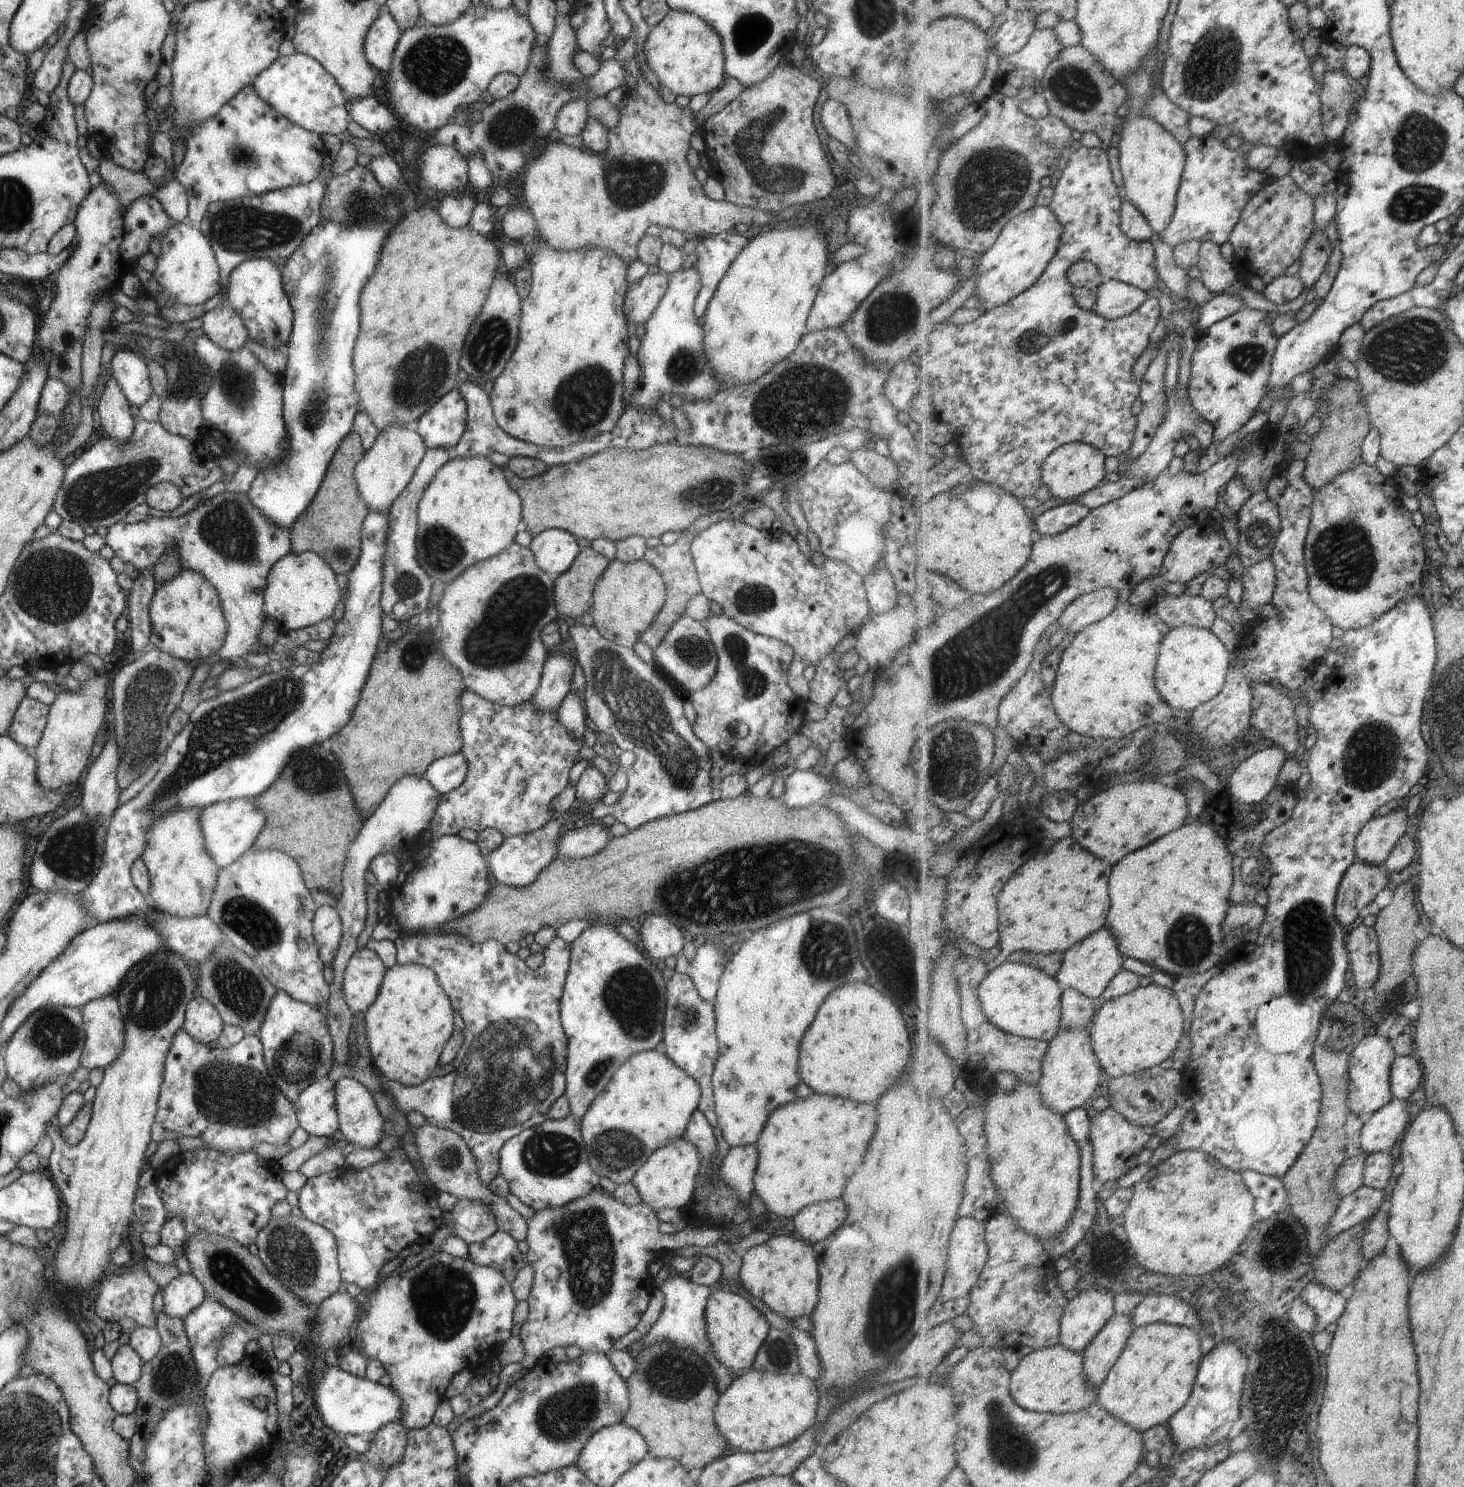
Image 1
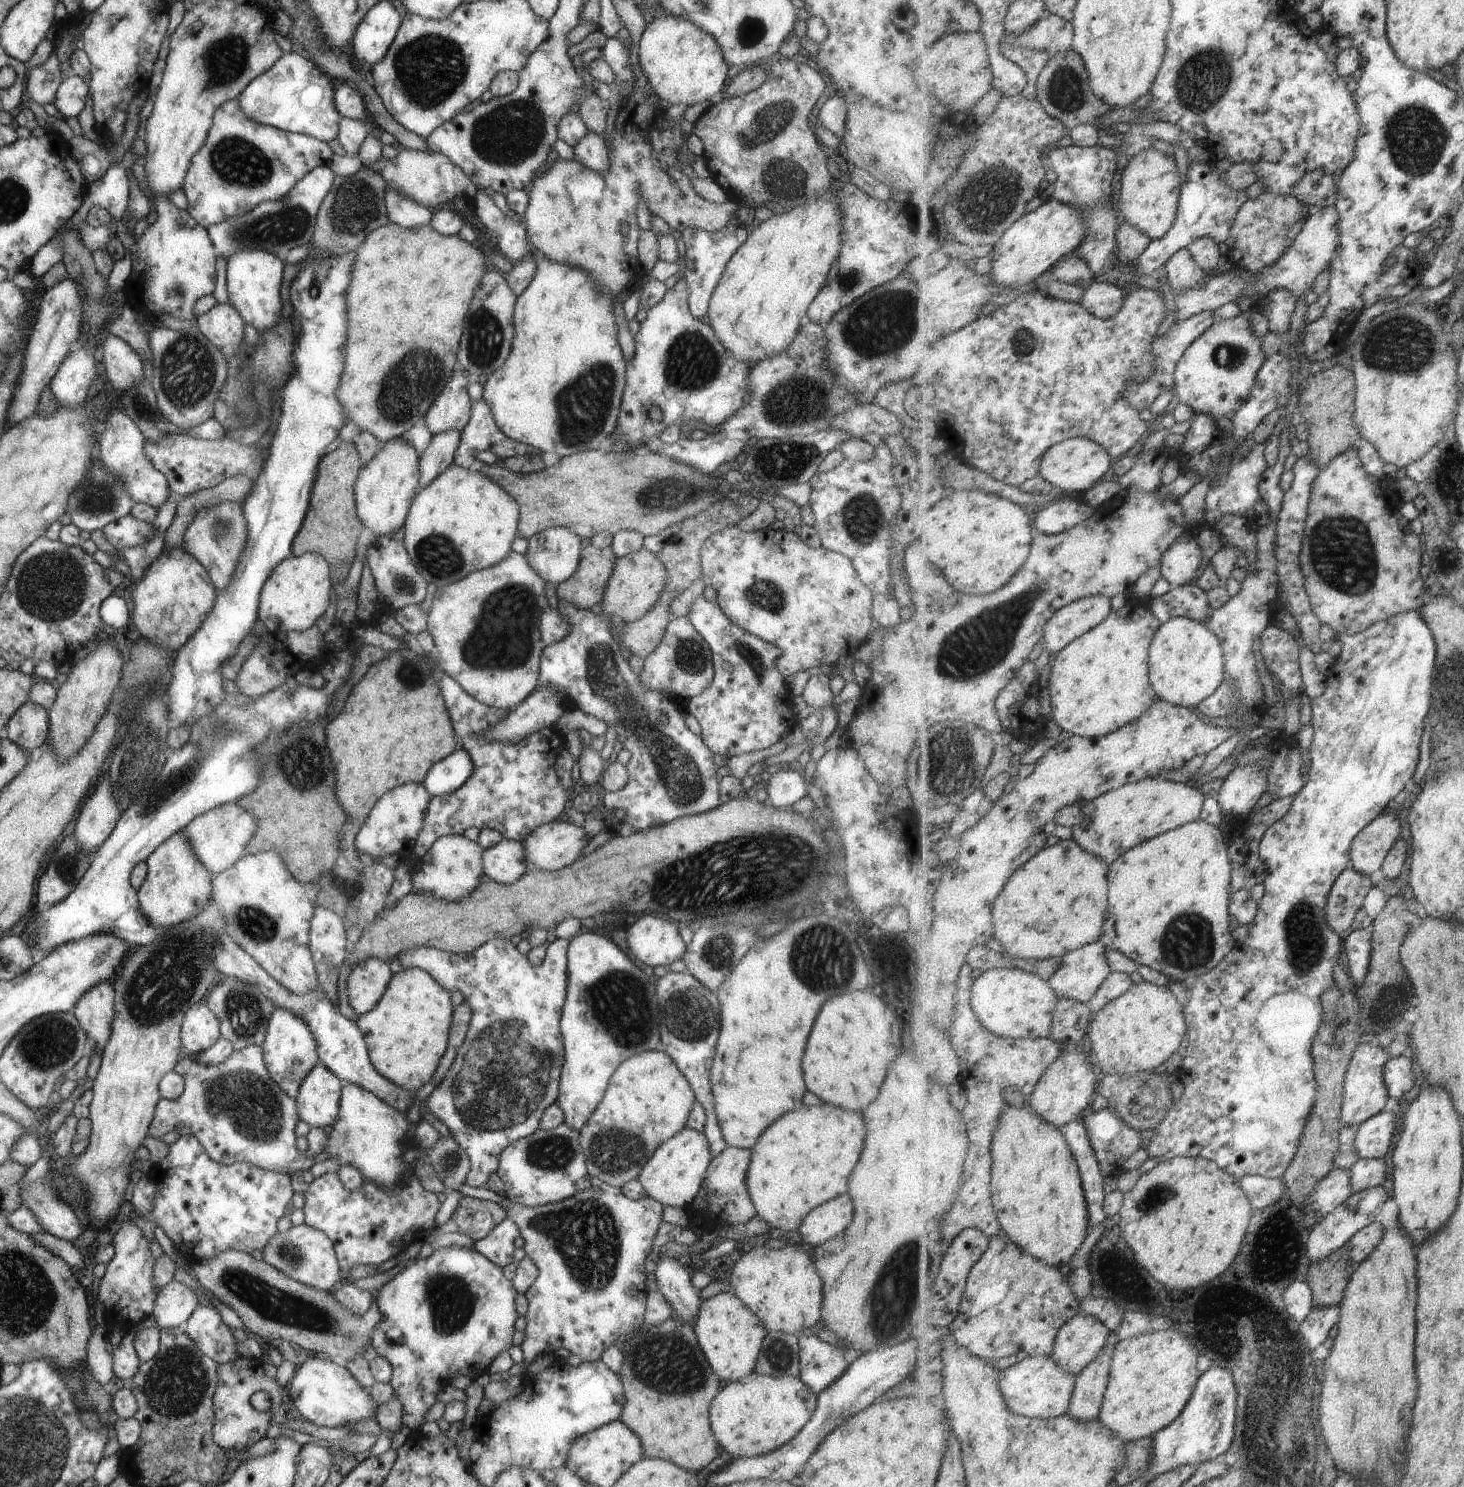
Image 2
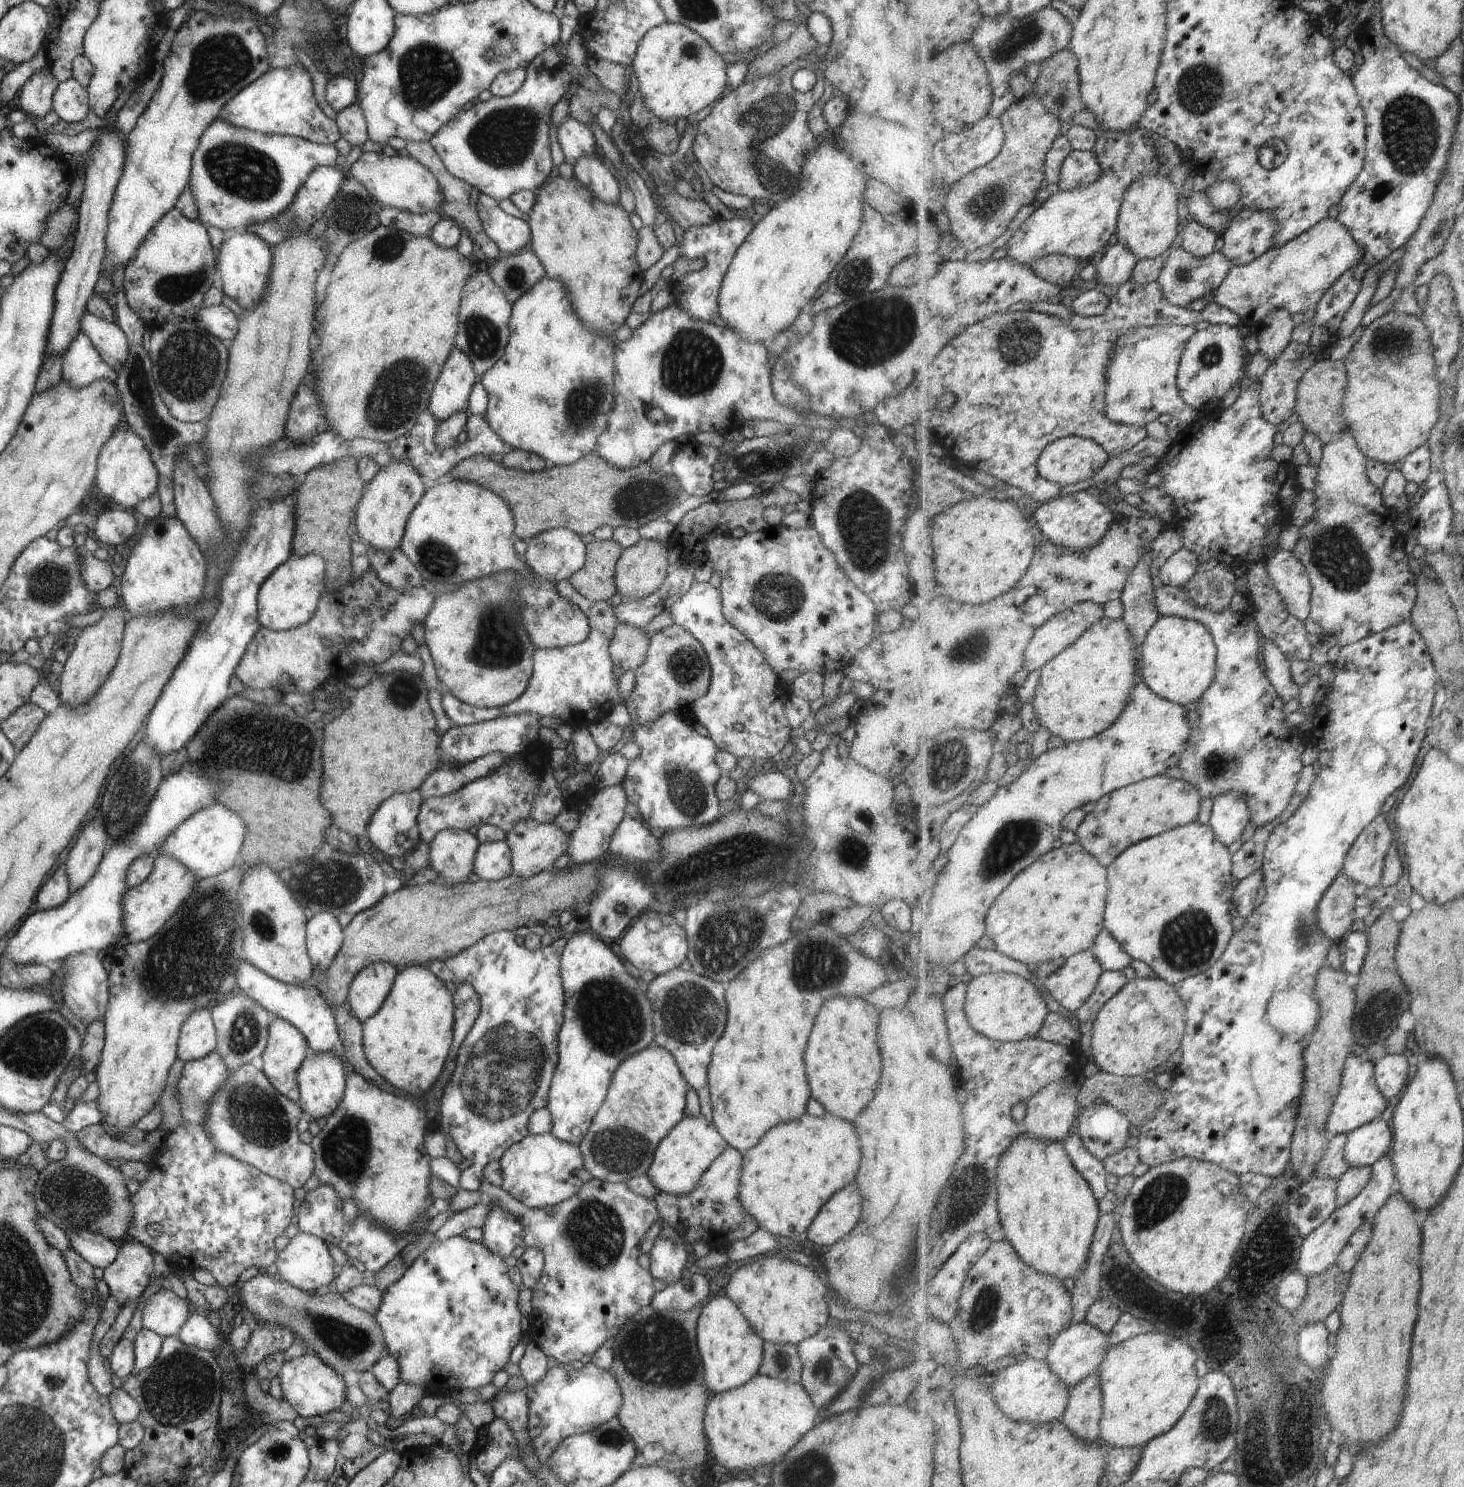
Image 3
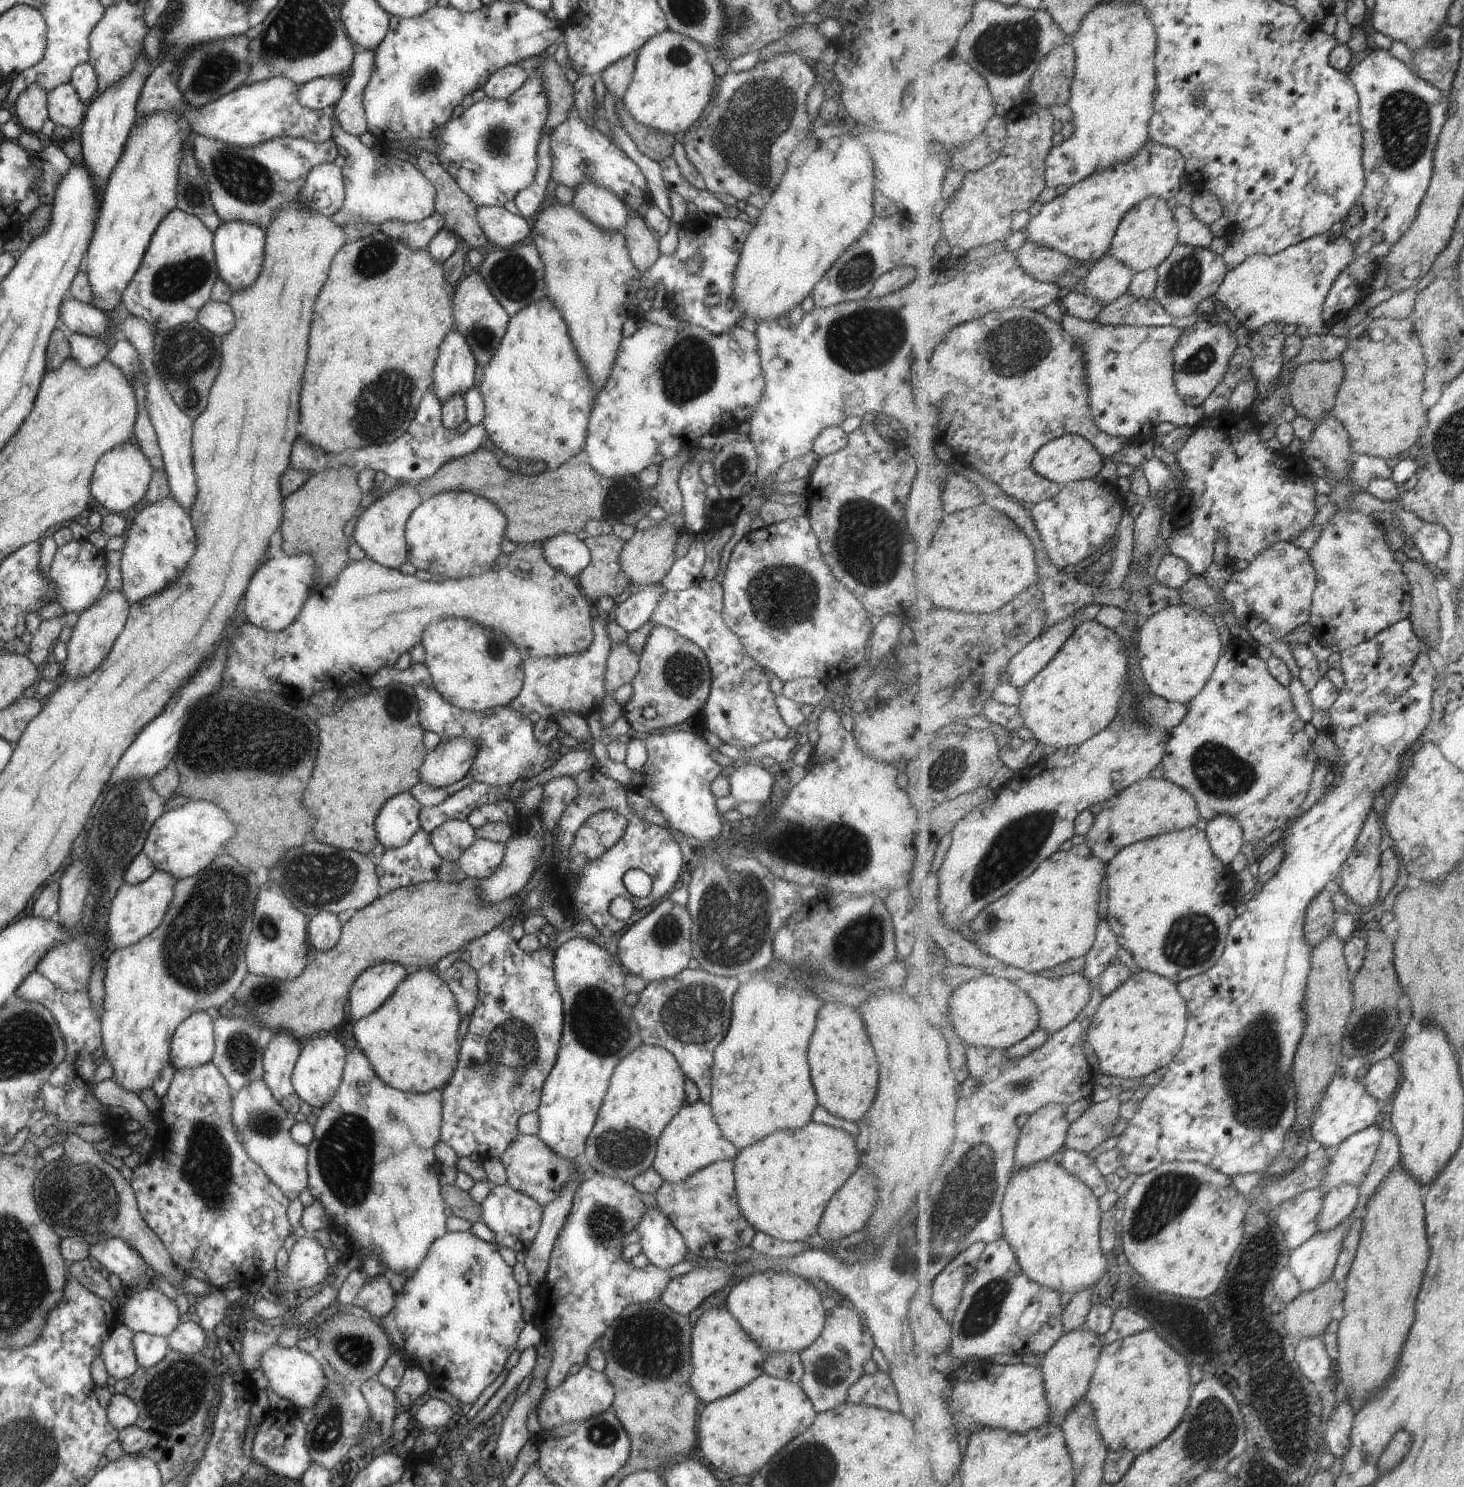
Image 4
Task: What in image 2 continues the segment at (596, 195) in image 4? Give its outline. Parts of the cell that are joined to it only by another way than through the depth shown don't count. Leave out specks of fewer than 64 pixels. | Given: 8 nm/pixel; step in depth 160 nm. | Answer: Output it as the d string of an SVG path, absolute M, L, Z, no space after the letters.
M587 131L581 140L573 147L574 158L577 159L585 169L591 169L593 172L604 173L610 164L609 153L605 149L603 136Z

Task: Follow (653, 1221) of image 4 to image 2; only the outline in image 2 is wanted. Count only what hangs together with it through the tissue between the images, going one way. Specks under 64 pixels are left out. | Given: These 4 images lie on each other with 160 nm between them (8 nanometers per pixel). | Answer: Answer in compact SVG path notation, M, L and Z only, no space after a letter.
M659 1255L658 1262L654 1270L656 1292L665 1297L667 1303L670 1304L670 1316L680 1319L682 1322L693 1324L694 1318L697 1316L699 1305L699 1291L693 1288L689 1274L683 1266L680 1266L674 1259L668 1259Z

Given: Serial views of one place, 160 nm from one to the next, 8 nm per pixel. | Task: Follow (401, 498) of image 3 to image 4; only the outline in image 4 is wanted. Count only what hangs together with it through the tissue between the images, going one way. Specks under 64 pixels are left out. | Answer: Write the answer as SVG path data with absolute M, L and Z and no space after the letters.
M387 481L385 487L391 490L384 493L384 490L381 489L378 494L373 496L369 505L360 509L356 514L352 536L368 559L385 568L396 569L406 561L405 521L424 498L414 489L415 487L411 487L407 482Z

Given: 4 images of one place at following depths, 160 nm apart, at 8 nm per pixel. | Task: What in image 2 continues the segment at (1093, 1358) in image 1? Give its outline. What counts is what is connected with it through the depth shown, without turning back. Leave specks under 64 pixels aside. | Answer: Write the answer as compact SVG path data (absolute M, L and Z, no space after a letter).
M1112 1332L1095 1360L1077 1374L1076 1391L1068 1412L1077 1420L1099 1419L1112 1374L1112 1358L1120 1342L1119 1336Z

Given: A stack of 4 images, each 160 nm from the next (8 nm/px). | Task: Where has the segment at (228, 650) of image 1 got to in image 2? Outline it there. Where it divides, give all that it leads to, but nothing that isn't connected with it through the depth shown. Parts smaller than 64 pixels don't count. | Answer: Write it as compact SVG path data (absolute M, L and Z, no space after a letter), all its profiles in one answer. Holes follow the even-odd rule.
M222 502L197 511L188 524L181 540L185 553L193 556L207 572L217 591L227 586L238 563L247 536L241 502ZM130 514L108 522L101 530L107 542L118 552L142 545L153 534L151 523L137 520Z

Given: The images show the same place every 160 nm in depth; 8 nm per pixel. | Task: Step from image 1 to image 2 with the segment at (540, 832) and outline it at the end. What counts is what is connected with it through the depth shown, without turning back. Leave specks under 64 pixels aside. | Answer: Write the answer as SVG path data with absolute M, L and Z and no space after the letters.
M502 838L493 846L482 849L482 870L492 881L510 885L530 869L529 864L526 863L525 849L520 841Z

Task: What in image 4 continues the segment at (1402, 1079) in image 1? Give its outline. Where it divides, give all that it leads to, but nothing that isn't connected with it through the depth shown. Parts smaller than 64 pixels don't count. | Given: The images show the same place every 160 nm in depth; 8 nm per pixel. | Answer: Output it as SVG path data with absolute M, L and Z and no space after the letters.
M1386 1058L1371 1064L1369 1072L1365 1075L1364 1084L1367 1090L1382 1105L1389 1104L1389 1098L1399 1088L1401 1068L1399 1068L1399 1062L1395 1062L1395 1058Z

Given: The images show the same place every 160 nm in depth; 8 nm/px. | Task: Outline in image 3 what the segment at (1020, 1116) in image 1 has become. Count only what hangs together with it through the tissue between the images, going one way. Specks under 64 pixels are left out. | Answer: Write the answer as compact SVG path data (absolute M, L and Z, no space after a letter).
M1020 1134L1000 1156L998 1211L1006 1239L1033 1268L1058 1279L1075 1278L1087 1264L1100 1221L1100 1201L1076 1169L1064 1143Z

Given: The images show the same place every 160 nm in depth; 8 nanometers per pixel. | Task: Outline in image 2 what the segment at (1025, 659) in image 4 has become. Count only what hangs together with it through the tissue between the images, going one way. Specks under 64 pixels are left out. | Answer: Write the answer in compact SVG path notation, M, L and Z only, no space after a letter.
M1103 595L1088 596L1064 606L1045 629L1043 650L1059 654L1074 640L1103 623L1112 611L1112 599Z

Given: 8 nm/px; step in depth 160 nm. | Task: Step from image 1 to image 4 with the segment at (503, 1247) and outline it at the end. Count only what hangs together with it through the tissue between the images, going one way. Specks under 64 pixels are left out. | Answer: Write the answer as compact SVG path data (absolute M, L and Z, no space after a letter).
M507 1183L490 1186L489 1194L481 1201L480 1220L493 1233L497 1246L506 1246L513 1252L523 1252L529 1248L540 1225L543 1207L527 1195L514 1191Z

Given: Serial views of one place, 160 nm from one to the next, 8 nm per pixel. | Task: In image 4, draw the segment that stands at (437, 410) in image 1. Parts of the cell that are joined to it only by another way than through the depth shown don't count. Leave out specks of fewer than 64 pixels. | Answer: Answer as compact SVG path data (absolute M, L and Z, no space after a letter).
M453 326L439 343L432 368L432 391L437 400L444 403L450 396L464 395L473 387L475 366L463 335Z

